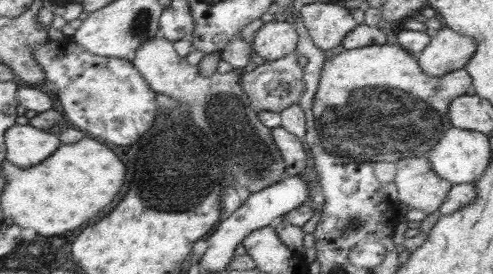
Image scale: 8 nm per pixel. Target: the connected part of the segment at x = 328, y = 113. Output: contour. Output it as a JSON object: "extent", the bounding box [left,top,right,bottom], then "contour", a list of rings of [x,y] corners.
{"extent":[311,44,472,163],"contour":[[[371,44],[371,46],[362,46],[361,48],[351,48],[351,50],[341,50],[337,55],[333,55],[331,58],[323,62],[323,68],[321,68],[321,74],[319,76],[319,82],[317,82],[317,91],[313,98],[313,106],[311,106],[311,113],[313,113],[314,128],[318,134],[319,142],[321,146],[331,152],[331,154],[339,154],[339,156],[351,156],[351,158],[361,158],[365,162],[394,162],[398,163],[401,158],[407,158],[407,156],[415,156],[415,154],[426,153],[437,141],[443,132],[447,131],[447,128],[451,127],[449,123],[449,117],[447,117],[447,108],[449,102],[457,96],[467,95],[467,90],[472,87],[472,80],[469,73],[464,68],[460,68],[451,71],[441,77],[431,77],[425,75],[419,68],[417,60],[413,58],[412,53],[401,48],[399,45],[394,46],[391,44]]]}

